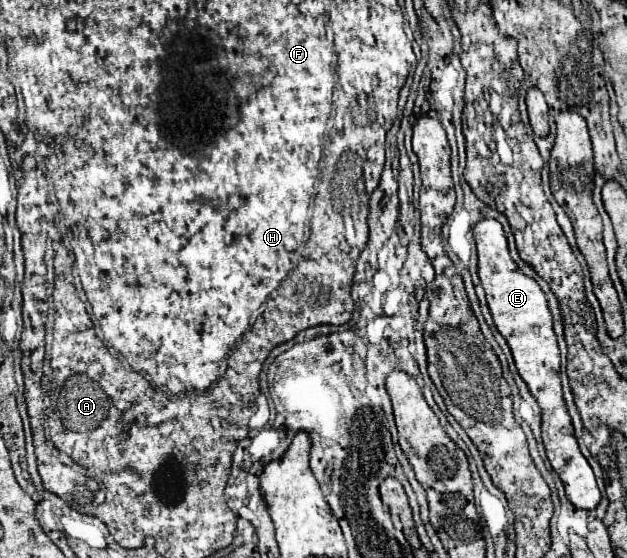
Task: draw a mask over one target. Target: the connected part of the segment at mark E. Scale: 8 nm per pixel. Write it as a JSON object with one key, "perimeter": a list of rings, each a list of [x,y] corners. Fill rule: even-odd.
{"perimeter":[[[485,218],[477,222],[473,228],[473,236],[477,242],[477,256],[479,256],[479,280],[487,294],[487,304],[493,322],[501,332],[501,336],[505,336],[513,352],[517,372],[525,380],[529,392],[533,394],[533,398],[541,408],[541,418],[543,418],[541,438],[545,444],[547,458],[553,470],[559,474],[569,502],[575,508],[593,510],[597,508],[601,494],[595,484],[593,470],[577,446],[577,440],[573,436],[573,424],[563,402],[561,380],[559,380],[559,348],[557,348],[557,338],[553,332],[551,312],[545,294],[541,292],[539,284],[533,278],[521,274],[517,264],[511,260],[503,228],[497,220]]]}

